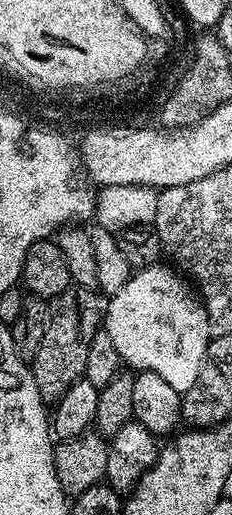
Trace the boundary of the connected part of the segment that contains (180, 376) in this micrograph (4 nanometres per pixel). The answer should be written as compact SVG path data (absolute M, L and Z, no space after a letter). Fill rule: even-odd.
M163 265L148 266L146 270L132 273L125 288L121 288L121 292L110 295L108 302L111 303L108 306L106 303L105 306L105 328L113 339L113 348L117 348L120 359L128 367L136 371L157 372L161 380L169 383L174 390L182 392L193 388L193 383L197 380L197 372L201 372L201 364L205 360L207 345L213 335L207 319L207 309L197 297L196 291L188 285L182 273L174 269L171 271L169 267Z

